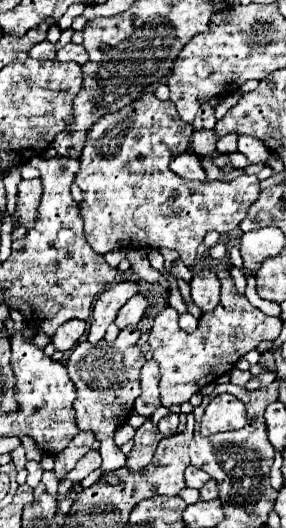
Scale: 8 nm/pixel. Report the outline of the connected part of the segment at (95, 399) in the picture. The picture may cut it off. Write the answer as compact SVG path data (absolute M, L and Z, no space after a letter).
M124 328L120 330L114 342L102 340L100 344L92 346L90 342L80 342L70 358L68 358L68 374L78 390L74 400L76 408L76 424L80 430L92 430L96 440L100 440L100 454L102 454L102 470L112 472L126 464L126 456L116 448L112 436L118 426L122 426L134 406L134 400L140 396L140 366L144 364L144 354L138 348L140 330L138 328Z

